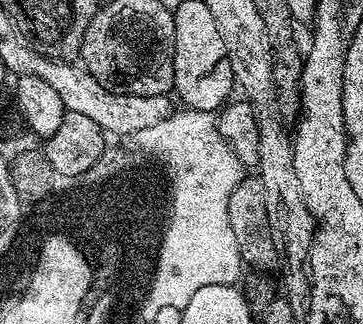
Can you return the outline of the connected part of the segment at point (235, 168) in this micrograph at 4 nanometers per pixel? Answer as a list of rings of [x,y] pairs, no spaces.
[[[183,108],[181,112],[171,112],[168,119],[155,122],[150,134],[143,136],[144,146],[159,152],[161,158],[168,159],[174,179],[175,201],[168,206],[168,235],[162,250],[158,277],[153,296],[144,302],[153,306],[182,305],[187,296],[196,295],[200,287],[234,285],[244,273],[244,262],[236,247],[236,235],[232,235],[232,226],[228,223],[228,195],[232,195],[232,187],[242,182],[244,167],[218,134],[218,126],[211,114],[187,108]]]

